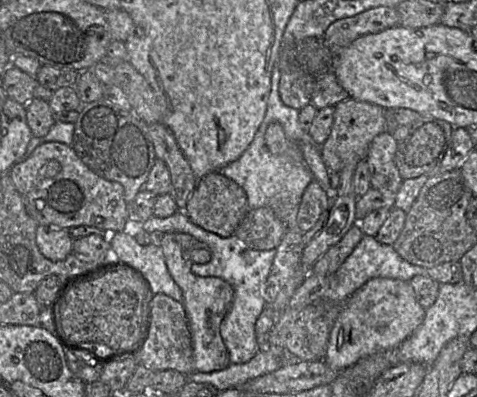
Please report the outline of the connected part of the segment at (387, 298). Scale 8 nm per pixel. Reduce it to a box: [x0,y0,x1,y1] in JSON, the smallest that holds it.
[323,278,425,370]

